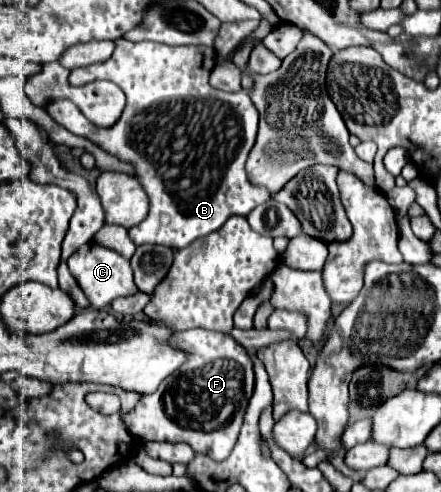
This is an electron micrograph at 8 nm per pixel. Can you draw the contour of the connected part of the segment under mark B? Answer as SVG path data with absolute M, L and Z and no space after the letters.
M117 39L117 47L109 61L91 64L73 69L69 81L73 85L83 85L97 79L107 79L119 85L127 95L127 107L121 119L113 125L113 147L121 147L121 161L135 165L137 177L141 177L139 181L149 197L147 219L129 229L129 237L135 245L151 243L183 249L195 239L221 229L229 217L249 215L249 211L271 197L265 187L249 183L245 173L245 161L257 137L257 109L251 103L249 93L245 89L239 93L213 89L207 83L209 73L195 73L195 61L189 61L189 47Z

